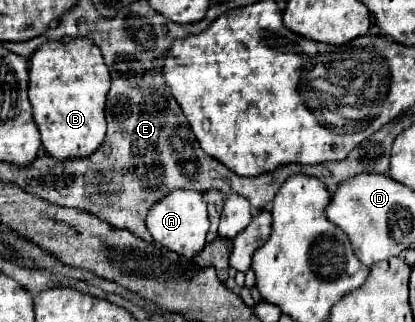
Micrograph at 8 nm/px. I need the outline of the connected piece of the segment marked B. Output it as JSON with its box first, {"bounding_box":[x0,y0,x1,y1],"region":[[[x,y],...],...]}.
{"bounding_box":[30,38,110,160],"region":[[[74,38],[70,44],[62,42],[46,42],[32,58],[30,58],[30,104],[34,108],[34,122],[38,124],[42,136],[42,148],[48,156],[56,160],[68,158],[88,158],[92,152],[100,148],[106,136],[106,118],[104,106],[110,90],[110,72],[102,60],[100,48],[86,38]]]}

